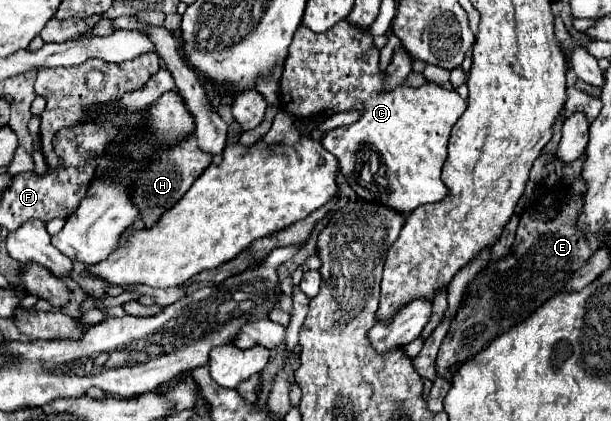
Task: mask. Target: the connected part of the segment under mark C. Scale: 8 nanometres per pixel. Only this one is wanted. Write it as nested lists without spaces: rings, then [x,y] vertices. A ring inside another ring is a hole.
[[[349,19],[335,23],[325,33],[315,33],[301,25],[299,31],[295,31],[289,57],[283,67],[279,83],[279,107],[297,119],[313,119],[325,111],[361,111],[359,121],[327,131],[321,143],[339,159],[341,175],[359,197],[375,199],[407,215],[419,205],[441,201],[447,195],[447,189],[441,183],[441,167],[447,159],[449,133],[465,113],[467,103],[455,89],[445,89],[435,81],[425,81],[421,87],[409,87],[407,83],[401,83],[395,89],[385,91],[385,79],[387,73],[379,67],[379,51],[375,49],[371,29],[355,27]]]

